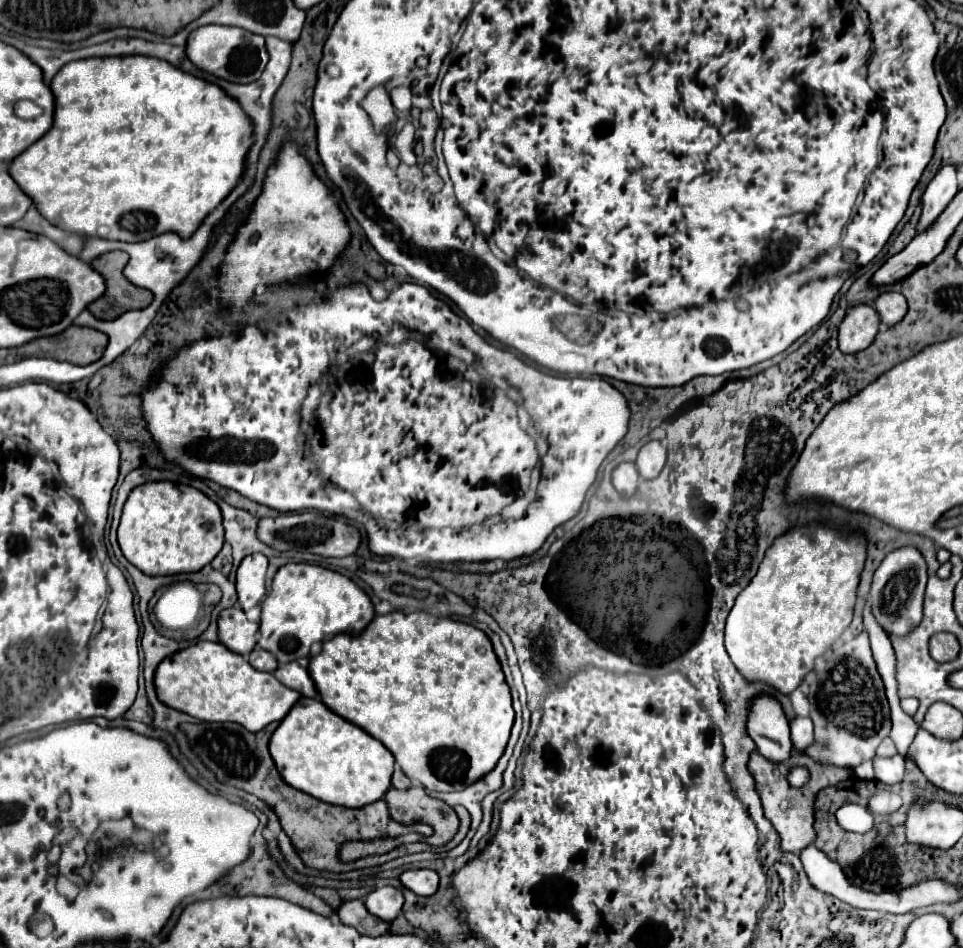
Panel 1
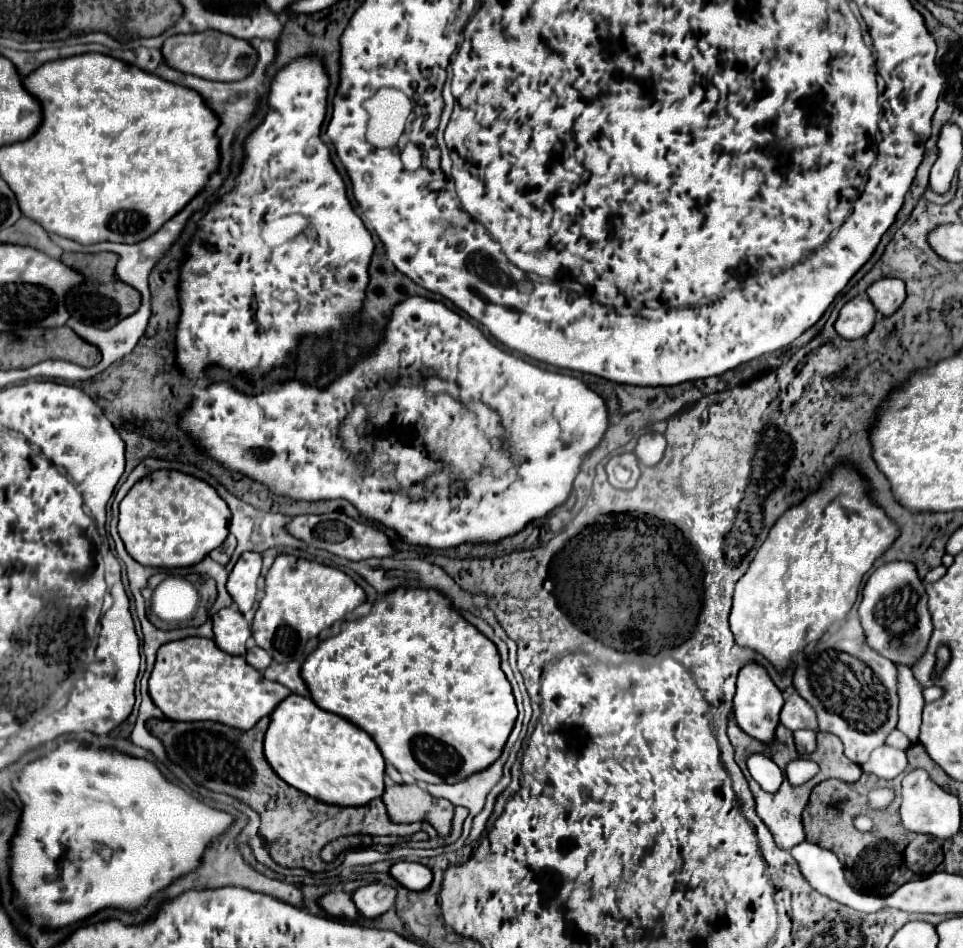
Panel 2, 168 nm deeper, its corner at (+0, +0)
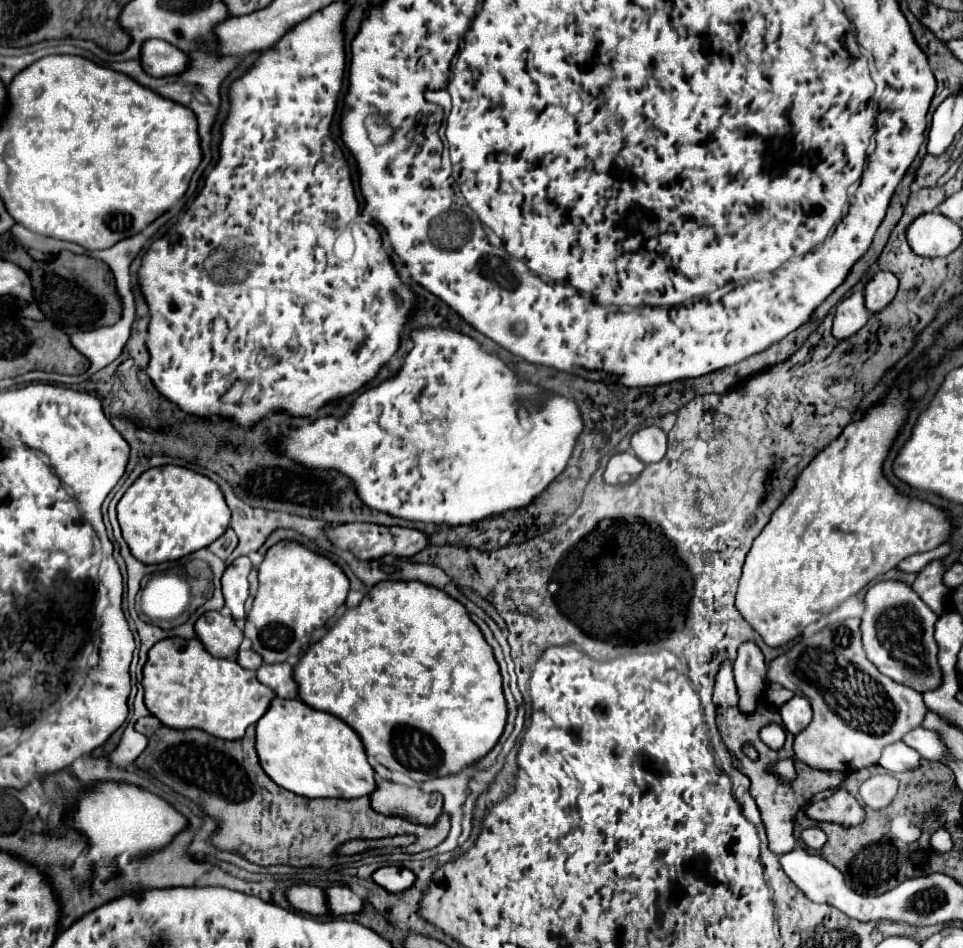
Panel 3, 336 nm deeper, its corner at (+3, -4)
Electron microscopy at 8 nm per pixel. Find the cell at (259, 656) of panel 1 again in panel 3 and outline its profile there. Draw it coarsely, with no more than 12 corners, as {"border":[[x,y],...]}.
{"border":[[239,651],[237,663],[243,669],[257,671],[263,665],[255,651]]}

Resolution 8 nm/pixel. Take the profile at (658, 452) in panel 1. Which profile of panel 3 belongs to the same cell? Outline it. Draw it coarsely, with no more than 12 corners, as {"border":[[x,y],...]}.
{"border":[[655,425],[633,433],[631,449],[645,465],[661,461],[667,435]]}

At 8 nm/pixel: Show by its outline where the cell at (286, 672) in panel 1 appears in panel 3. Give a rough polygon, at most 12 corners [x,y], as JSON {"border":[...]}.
{"border":[[263,663],[257,679],[281,699],[297,697],[289,663]]}

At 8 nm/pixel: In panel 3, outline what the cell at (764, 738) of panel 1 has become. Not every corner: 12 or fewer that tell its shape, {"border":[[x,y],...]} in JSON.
{"border":[[753,641],[733,661],[739,709],[753,713],[767,665]]}

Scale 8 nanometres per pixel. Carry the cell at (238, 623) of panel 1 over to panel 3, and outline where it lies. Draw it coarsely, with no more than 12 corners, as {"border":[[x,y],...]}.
{"border":[[203,613],[195,633],[213,657],[237,657],[233,617]]}

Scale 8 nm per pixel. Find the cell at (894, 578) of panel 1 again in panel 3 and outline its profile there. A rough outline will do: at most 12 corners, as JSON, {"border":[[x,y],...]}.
{"border":[[901,581],[867,591],[867,659],[893,681],[941,685],[937,615]]}

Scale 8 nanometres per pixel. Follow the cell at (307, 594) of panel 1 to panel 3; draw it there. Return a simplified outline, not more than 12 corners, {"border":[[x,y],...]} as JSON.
{"border":[[279,541],[245,619],[265,663],[299,655],[345,603],[327,557]]}

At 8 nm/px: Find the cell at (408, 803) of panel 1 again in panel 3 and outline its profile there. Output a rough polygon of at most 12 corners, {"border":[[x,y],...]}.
{"border":[[393,781],[377,783],[369,799],[377,813],[433,825],[439,793]]}

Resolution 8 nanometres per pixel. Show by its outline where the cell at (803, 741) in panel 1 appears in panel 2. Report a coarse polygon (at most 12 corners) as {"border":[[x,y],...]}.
{"border":[[800,695],[786,699],[780,723],[816,729],[816,713]]}

